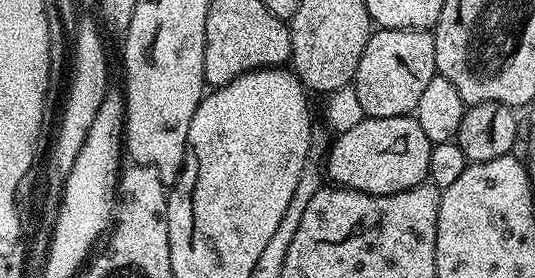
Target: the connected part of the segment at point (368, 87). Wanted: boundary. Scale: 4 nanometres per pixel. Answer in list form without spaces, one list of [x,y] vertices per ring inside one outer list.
[[[384,28],[375,31],[360,54],[352,87],[360,98],[363,117],[392,118],[417,113],[420,94],[436,75],[436,46],[430,30]]]

